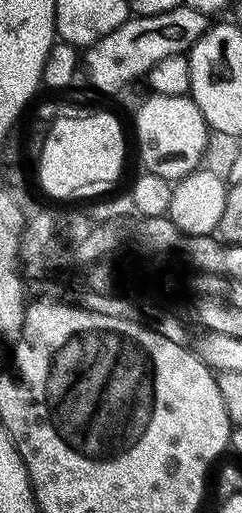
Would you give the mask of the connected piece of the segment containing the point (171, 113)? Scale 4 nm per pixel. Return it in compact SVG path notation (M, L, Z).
M150 94L139 104L134 114L134 126L138 154L149 173L164 176L164 180L173 184L203 165L202 157L212 134L193 98Z

